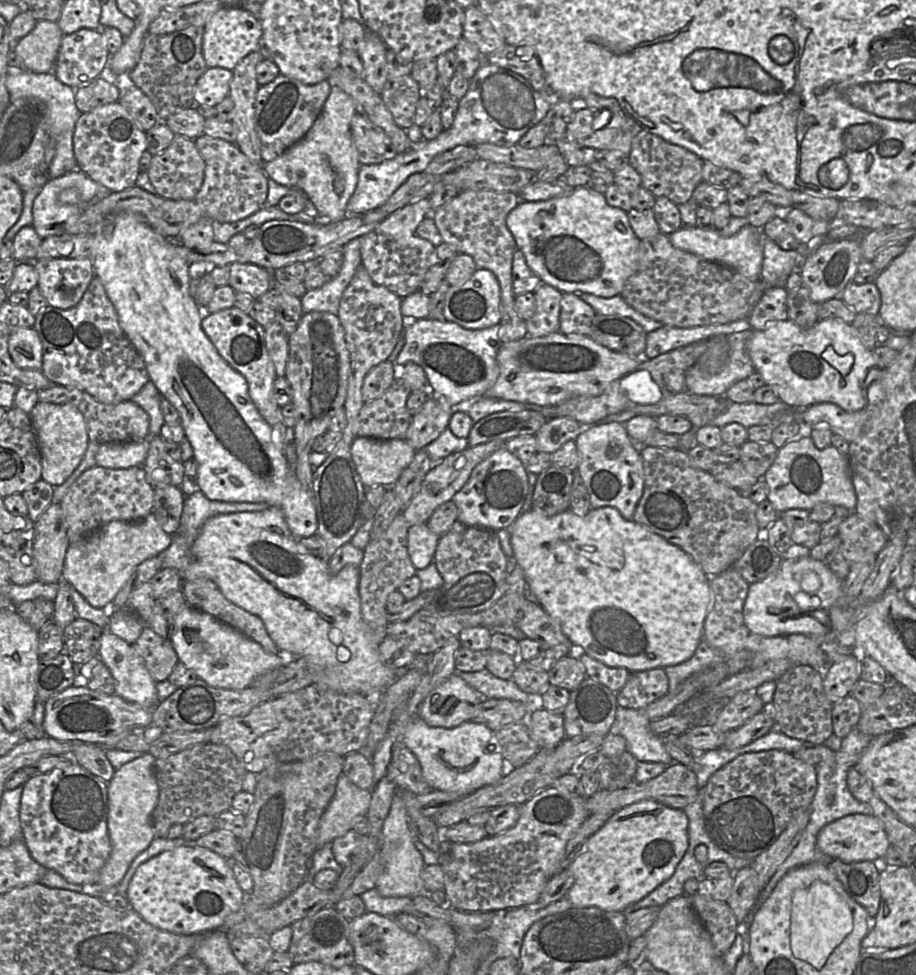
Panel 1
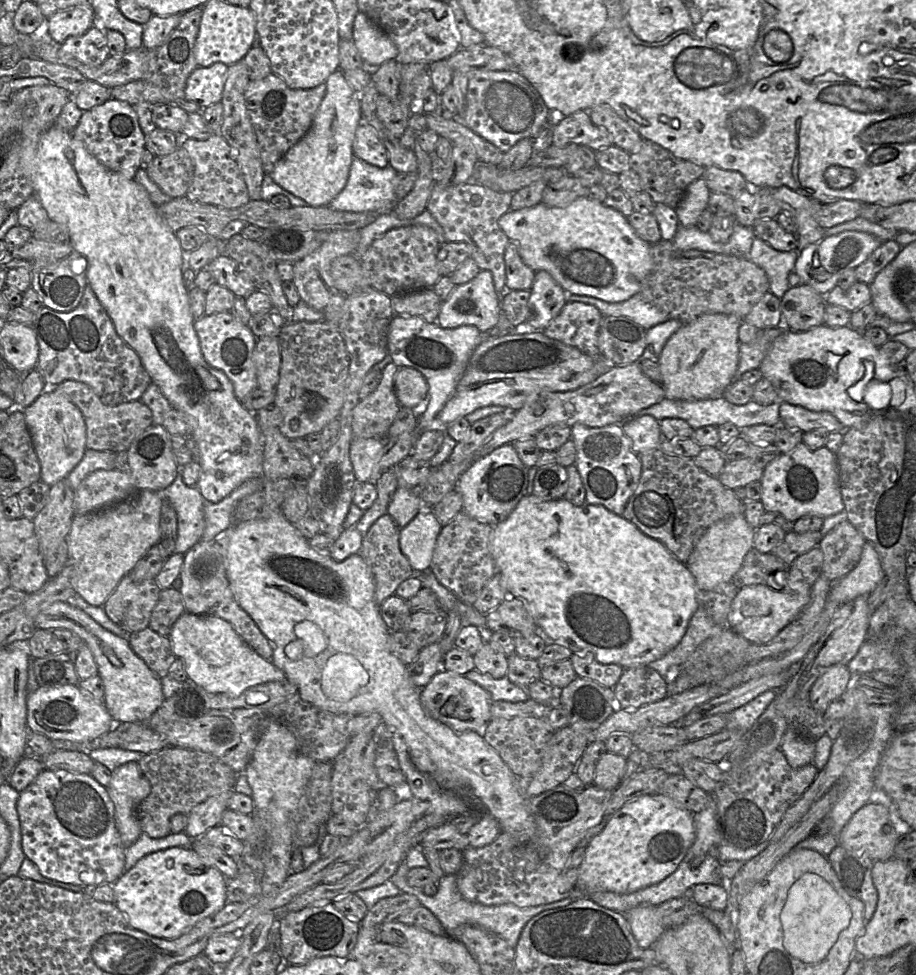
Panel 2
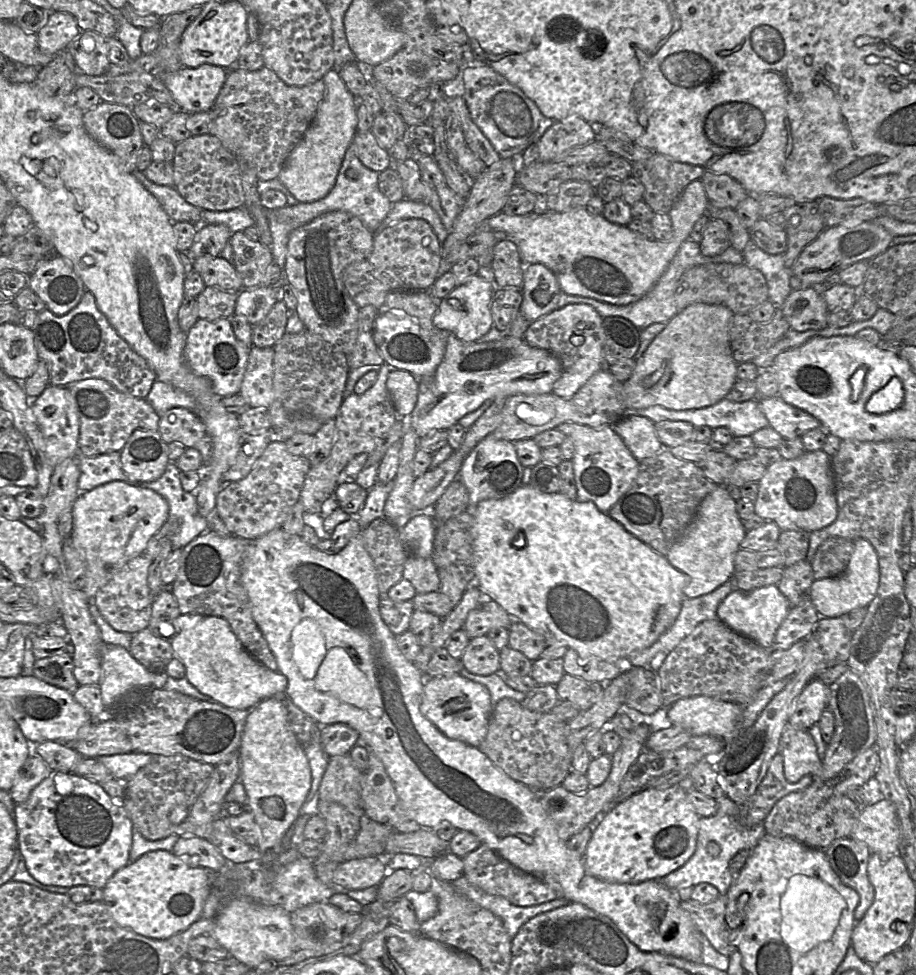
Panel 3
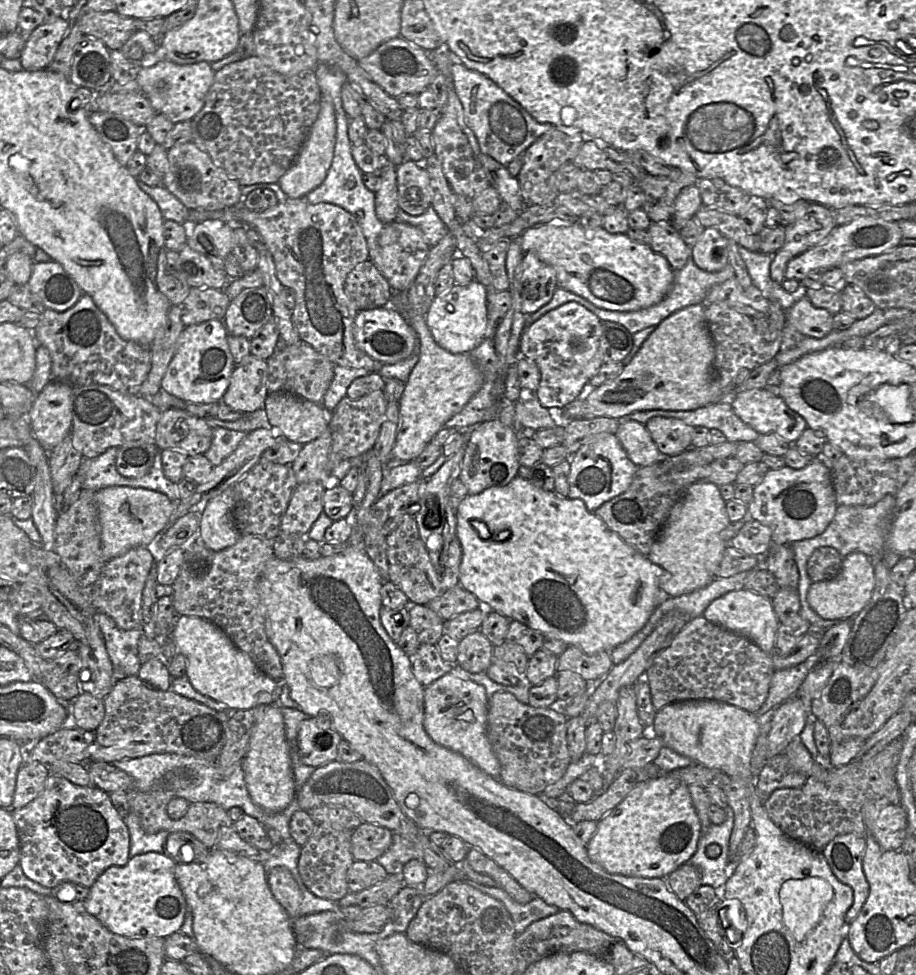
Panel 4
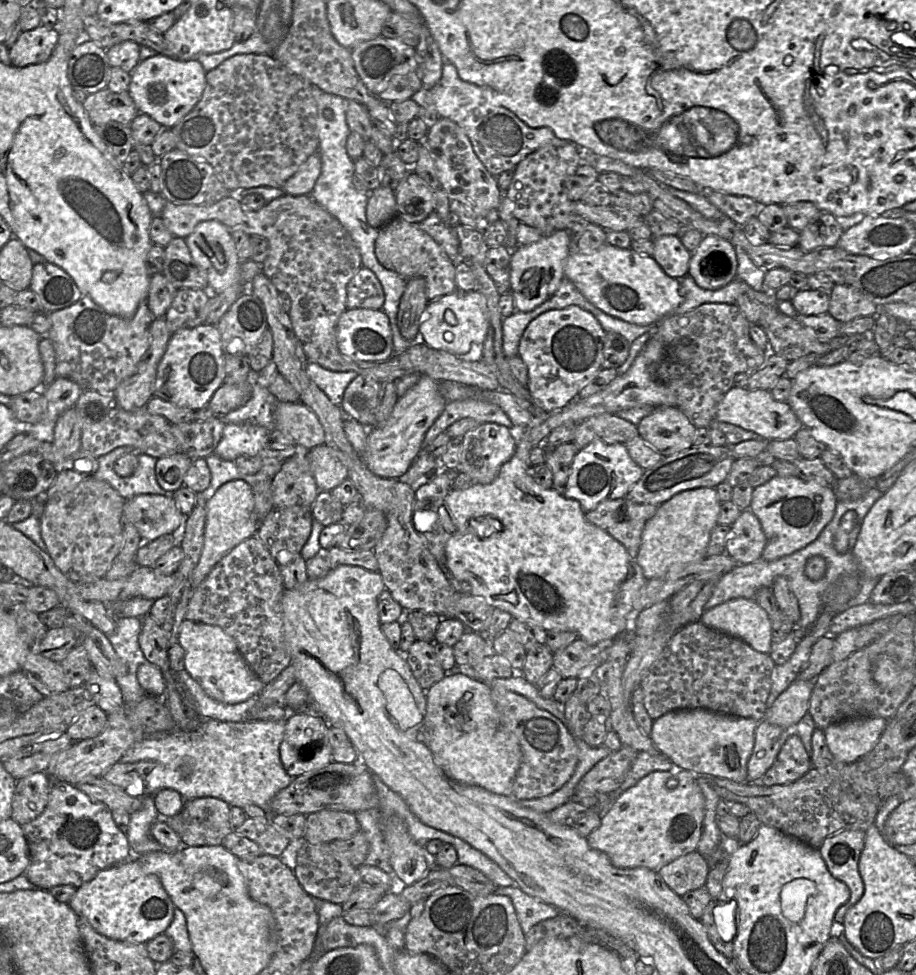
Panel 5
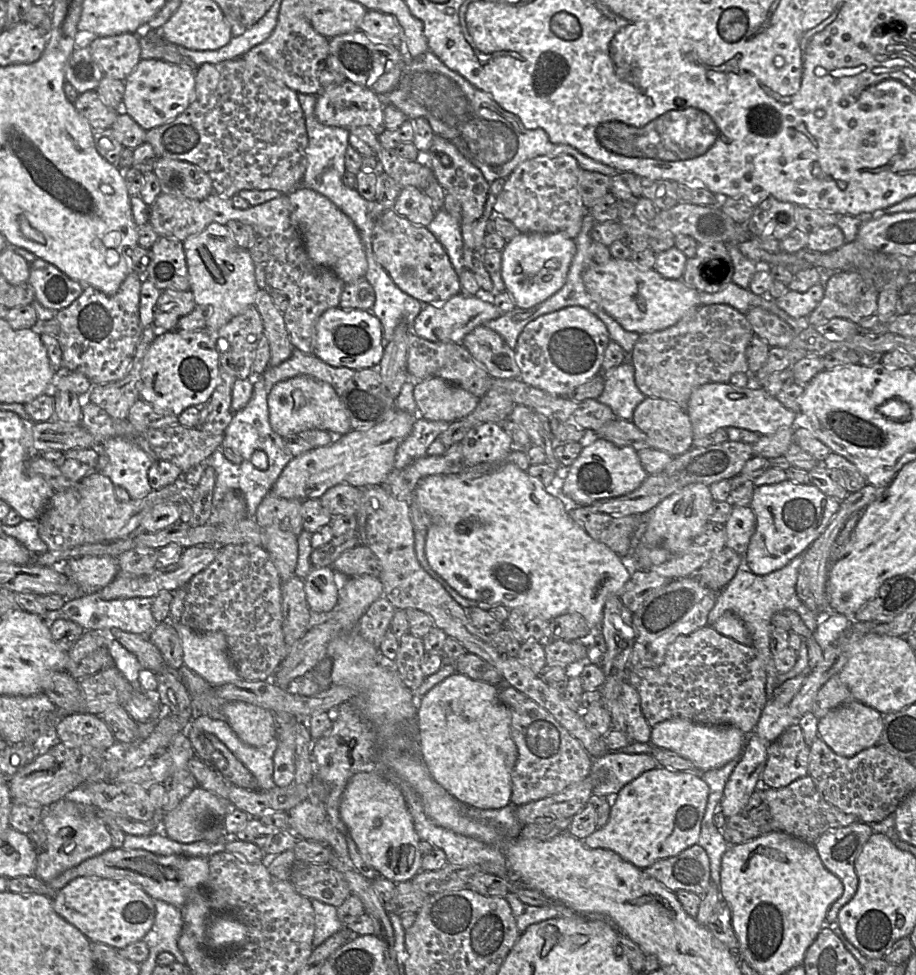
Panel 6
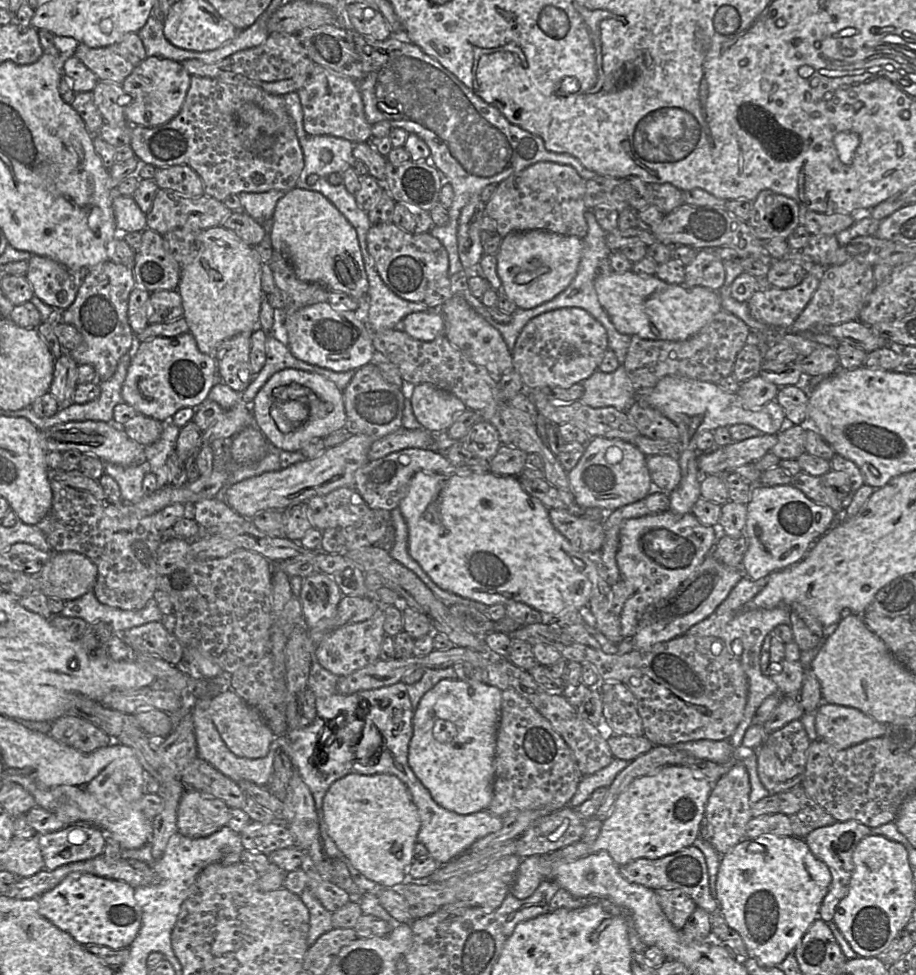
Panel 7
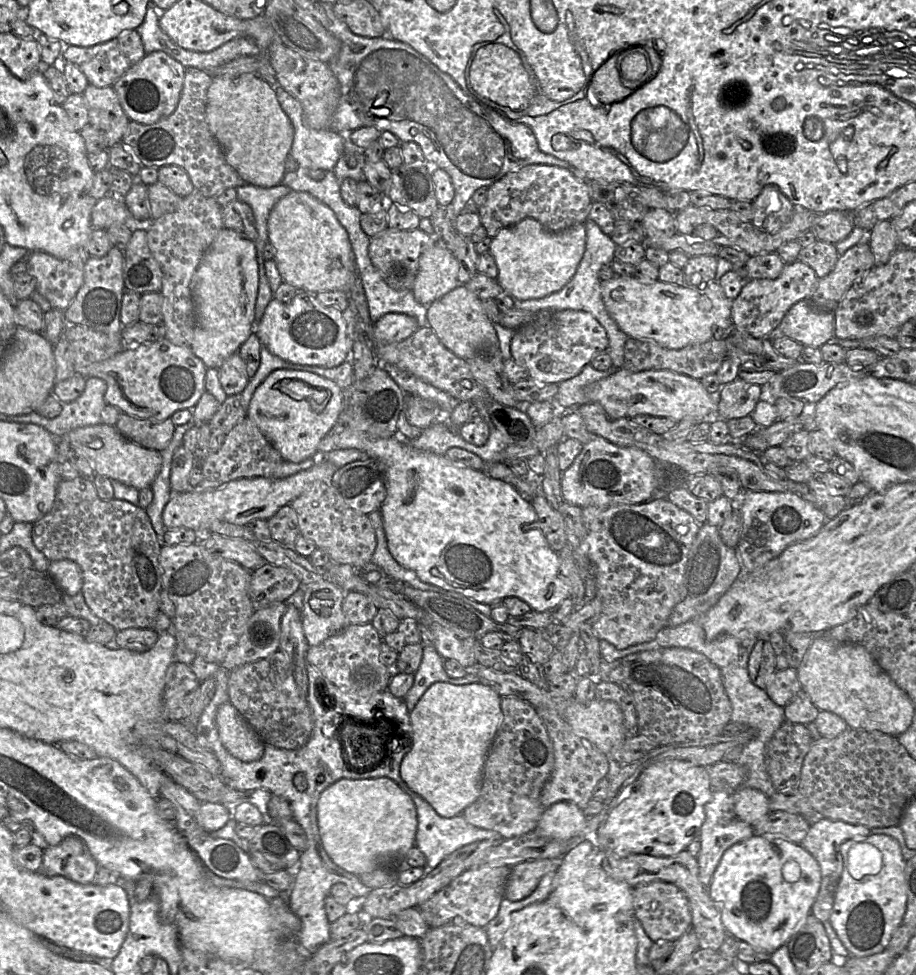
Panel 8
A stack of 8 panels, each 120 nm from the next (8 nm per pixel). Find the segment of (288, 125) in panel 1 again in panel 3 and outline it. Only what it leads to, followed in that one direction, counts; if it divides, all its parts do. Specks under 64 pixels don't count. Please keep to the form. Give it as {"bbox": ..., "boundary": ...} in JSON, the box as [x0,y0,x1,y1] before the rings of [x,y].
{"bbox":[208,66,325,181],"boundary":[[[263,66],[262,68],[255,71],[248,71],[241,68],[232,69],[228,72],[225,82],[213,106],[209,110],[211,115],[211,122],[208,134],[218,137],[222,142],[223,146],[234,154],[240,165],[240,175],[241,175],[241,163],[245,163],[248,165],[249,168],[255,170],[256,176],[259,180],[268,181],[275,179],[279,176],[279,173],[282,170],[290,152],[300,142],[305,132],[309,128],[310,124],[312,123],[316,115],[316,112],[318,110],[318,107],[324,98],[324,92],[325,92],[325,83],[323,79],[320,79],[306,86],[291,86],[283,82],[273,70],[271,70],[266,66]]]}

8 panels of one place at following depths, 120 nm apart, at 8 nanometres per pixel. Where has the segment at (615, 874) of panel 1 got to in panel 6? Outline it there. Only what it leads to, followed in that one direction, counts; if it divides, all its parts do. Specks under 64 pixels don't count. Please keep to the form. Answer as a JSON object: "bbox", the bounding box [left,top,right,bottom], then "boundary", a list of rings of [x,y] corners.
{"bbox":[583,766,709,869],"boundary":[[[659,766],[626,784],[617,794],[607,823],[583,839],[583,842],[591,849],[612,850],[624,861],[640,869],[646,869],[658,860],[676,856],[698,842],[708,795],[709,787],[701,777],[690,772]]]}

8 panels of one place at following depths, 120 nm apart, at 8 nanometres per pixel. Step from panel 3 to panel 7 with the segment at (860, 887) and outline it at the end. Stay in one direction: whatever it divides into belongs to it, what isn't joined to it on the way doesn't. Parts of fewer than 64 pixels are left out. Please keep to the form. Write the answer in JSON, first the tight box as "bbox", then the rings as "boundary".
{"bbox":[805,821,871,922],"boundary":[[[858,821],[836,822],[813,830],[805,838],[805,842],[812,853],[829,868],[832,876],[831,884],[825,895],[818,917],[824,922],[833,922],[838,903],[846,896],[850,879],[854,870],[853,852],[858,843],[866,836],[871,835],[871,828]]]}

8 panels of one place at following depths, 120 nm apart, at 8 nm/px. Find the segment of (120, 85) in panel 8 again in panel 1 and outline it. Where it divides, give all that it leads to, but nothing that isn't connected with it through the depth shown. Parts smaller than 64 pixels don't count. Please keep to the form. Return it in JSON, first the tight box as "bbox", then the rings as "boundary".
{"bbox":[193,67,231,107],"boundary":[[[207,67],[193,88],[195,105],[215,107],[229,94],[231,78],[231,70]]]}

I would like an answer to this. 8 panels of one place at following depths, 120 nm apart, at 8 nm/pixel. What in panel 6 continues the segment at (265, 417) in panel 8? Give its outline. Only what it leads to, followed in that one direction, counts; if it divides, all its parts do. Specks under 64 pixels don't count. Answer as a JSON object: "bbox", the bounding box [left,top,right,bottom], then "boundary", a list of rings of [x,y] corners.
{"bbox":[267,375,352,438],"boundary":[[[299,375],[275,383],[267,395],[269,423],[272,430],[285,438],[309,429],[327,431],[342,436],[352,430],[341,397],[333,387],[308,375]]]}

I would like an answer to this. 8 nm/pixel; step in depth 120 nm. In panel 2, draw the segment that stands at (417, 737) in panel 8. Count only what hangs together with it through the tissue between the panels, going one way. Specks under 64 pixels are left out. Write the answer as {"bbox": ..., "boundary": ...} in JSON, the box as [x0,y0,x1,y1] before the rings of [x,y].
{"bbox":[420,670,492,732],"boundary":[[[445,670],[438,671],[421,689],[420,703],[428,716],[457,732],[481,732],[491,720],[492,700],[489,693],[463,675]]]}

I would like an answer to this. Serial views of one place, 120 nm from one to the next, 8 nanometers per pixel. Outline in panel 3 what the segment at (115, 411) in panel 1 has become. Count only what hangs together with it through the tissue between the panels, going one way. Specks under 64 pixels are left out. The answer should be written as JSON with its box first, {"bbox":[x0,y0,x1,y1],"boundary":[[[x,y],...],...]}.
{"bbox":[68,378,160,456],"boundary":[[[88,378],[68,386],[79,416],[78,454],[96,456],[111,451],[120,452],[136,430],[157,430],[160,417],[145,398],[119,392],[104,379]]]}

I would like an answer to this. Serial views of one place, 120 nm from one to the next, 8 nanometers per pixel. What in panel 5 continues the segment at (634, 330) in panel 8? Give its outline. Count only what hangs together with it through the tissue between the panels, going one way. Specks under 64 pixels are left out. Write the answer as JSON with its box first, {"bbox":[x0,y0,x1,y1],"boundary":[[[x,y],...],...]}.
{"bbox":[564,243,682,324],"boundary":[[[605,243],[592,254],[572,251],[566,259],[564,275],[597,308],[633,324],[657,323],[671,314],[682,302],[680,280],[668,276],[652,256],[640,255],[631,248],[622,249]]]}

